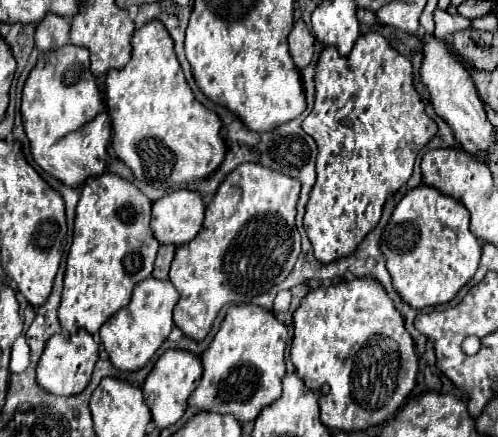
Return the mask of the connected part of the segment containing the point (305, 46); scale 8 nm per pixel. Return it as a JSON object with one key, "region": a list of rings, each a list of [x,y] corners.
{"region":[[[298,20],[288,36],[288,46],[290,46],[290,54],[292,54],[292,62],[296,64],[298,70],[304,70],[314,56],[314,36],[310,34],[310,30],[306,28],[306,24],[302,20]]]}

